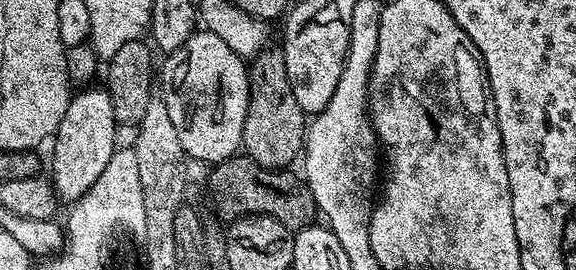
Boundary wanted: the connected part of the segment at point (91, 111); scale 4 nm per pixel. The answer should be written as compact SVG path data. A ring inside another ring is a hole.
M80 88L76 92L79 94L71 97L69 107L65 111L65 119L61 119L59 130L53 138L55 154L51 157L49 177L55 186L55 192L67 203L78 201L86 195L89 187L93 187L93 183L97 183L97 175L101 175L101 171L109 167L109 159L113 159L117 148L117 122L113 115L113 103L106 88L95 88Z

